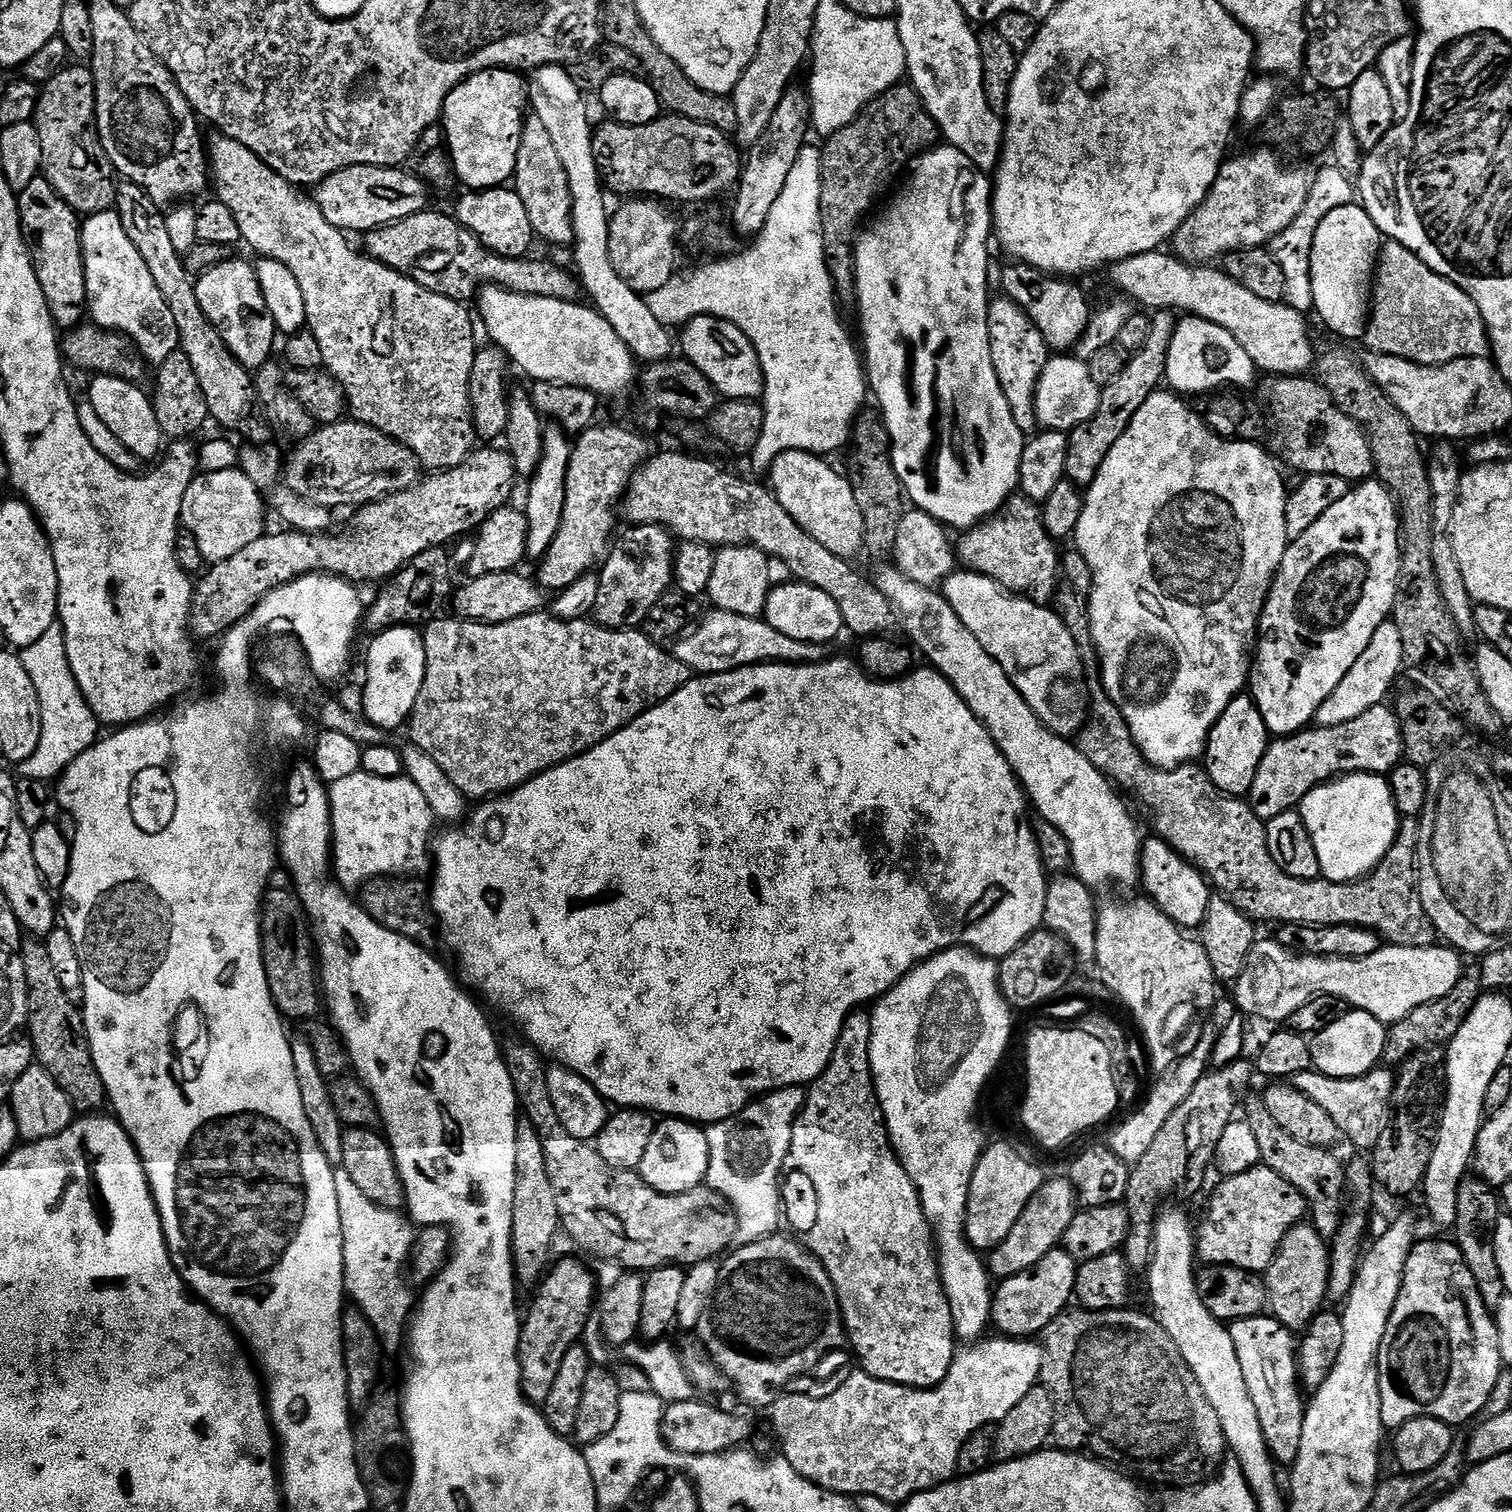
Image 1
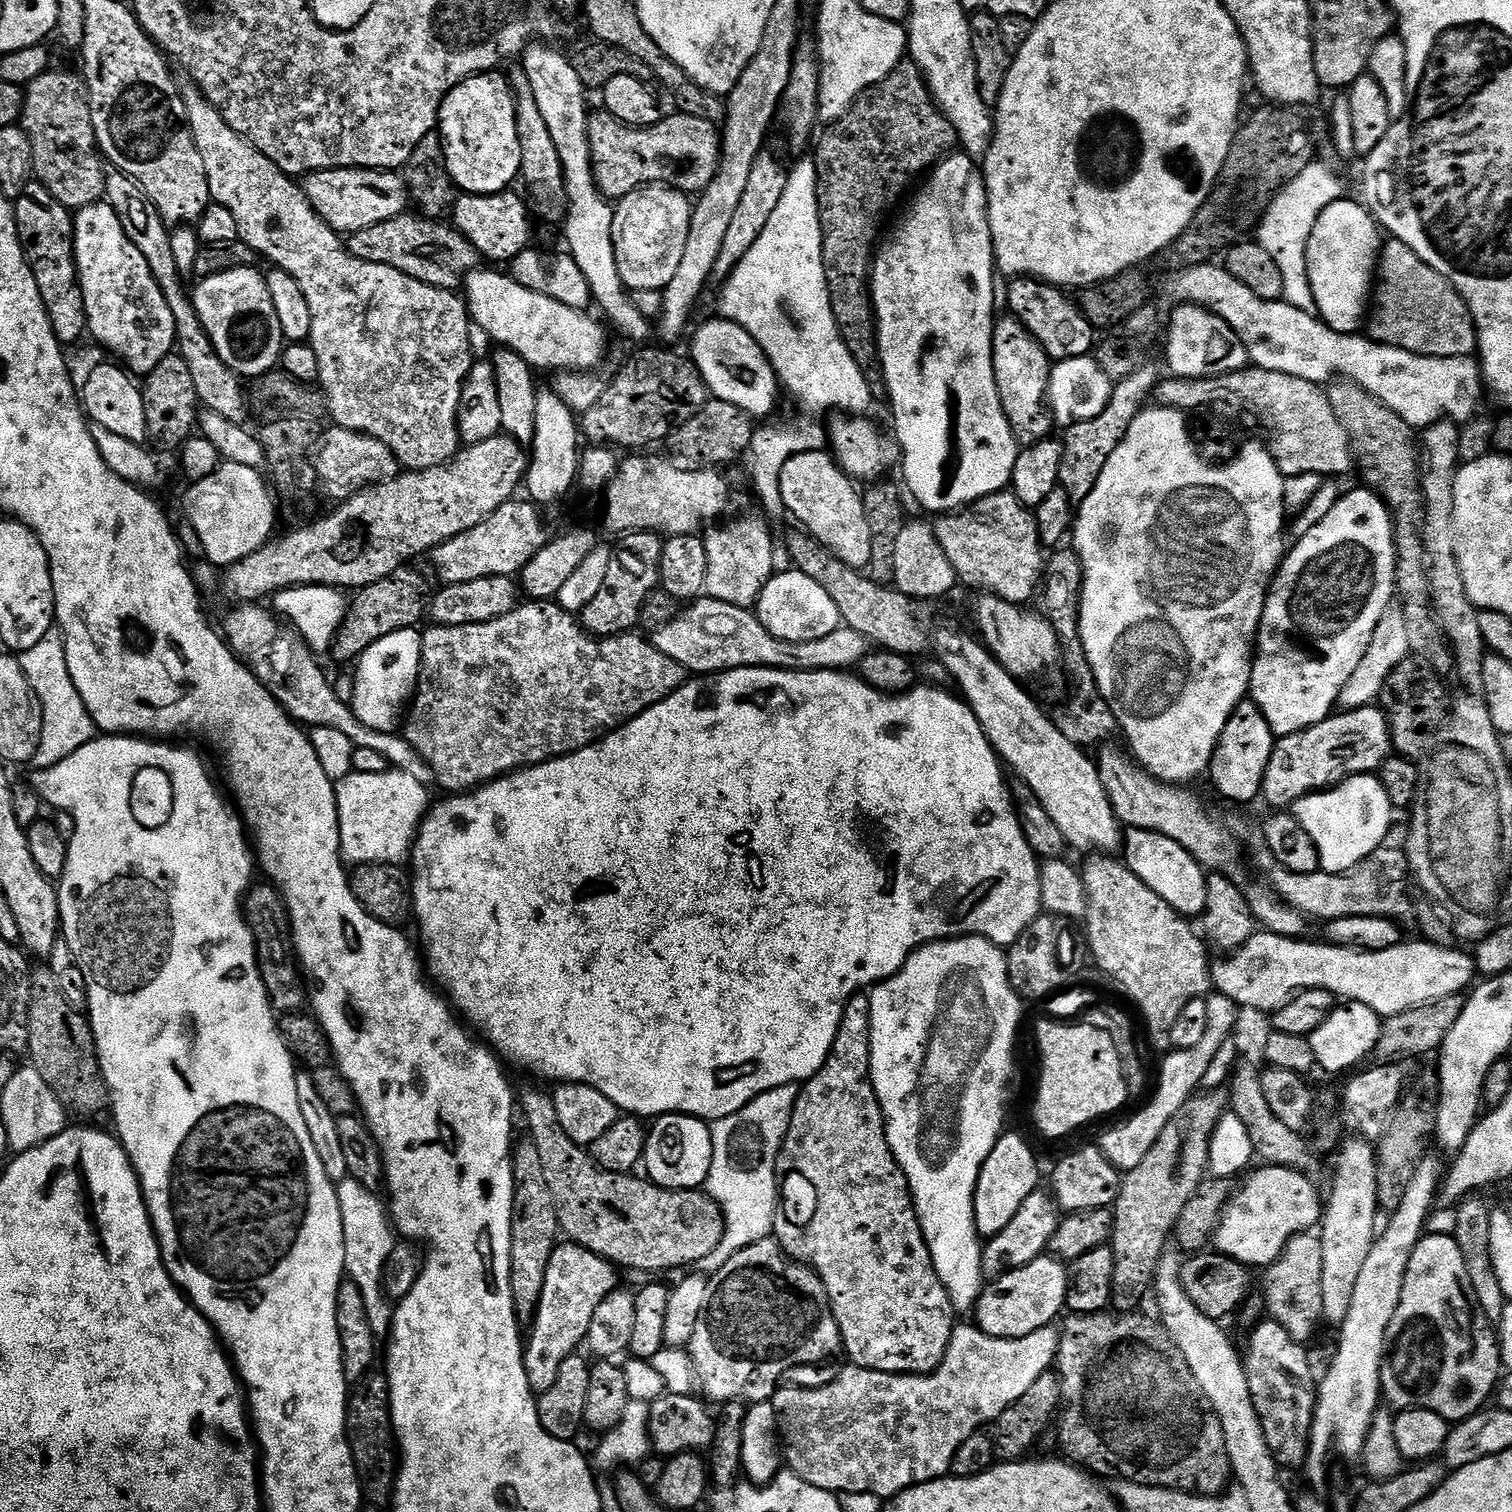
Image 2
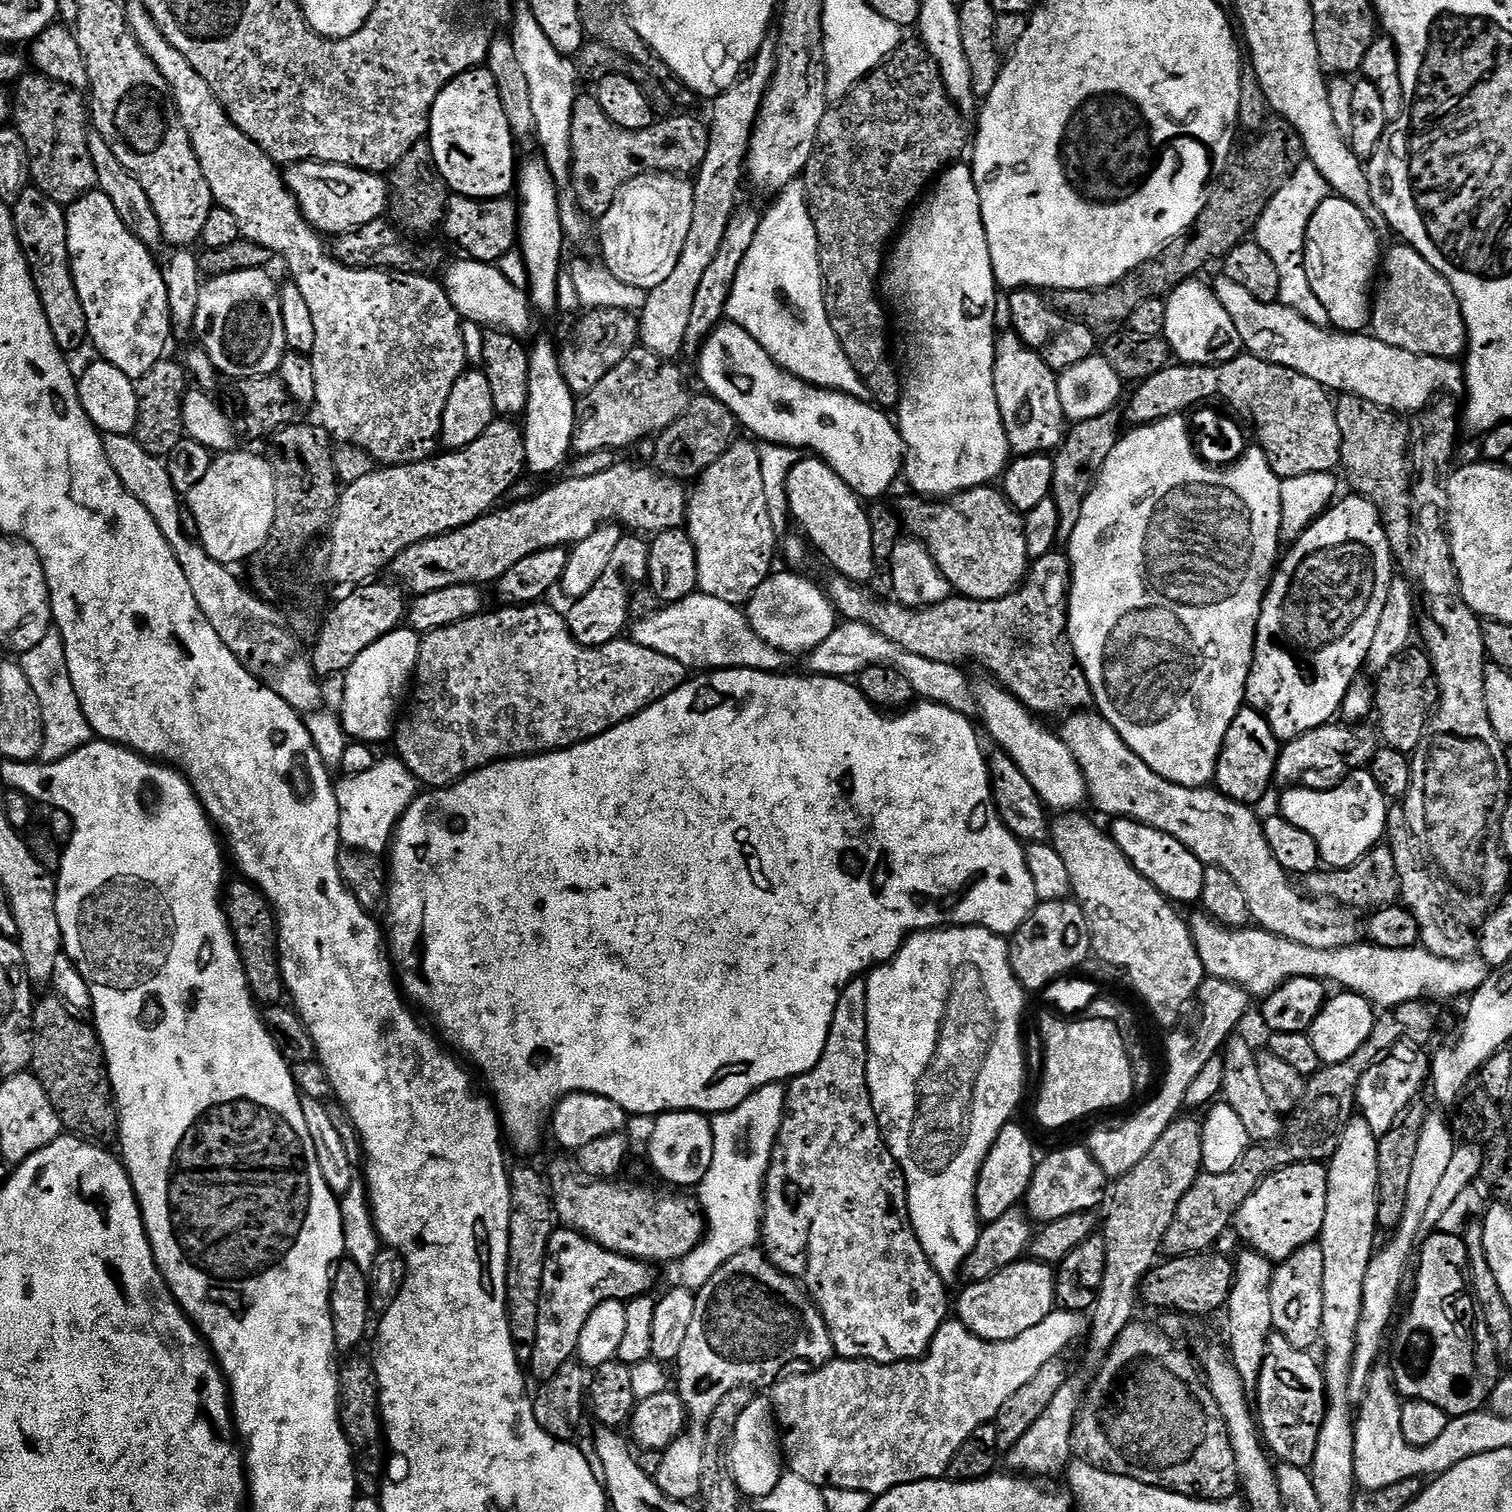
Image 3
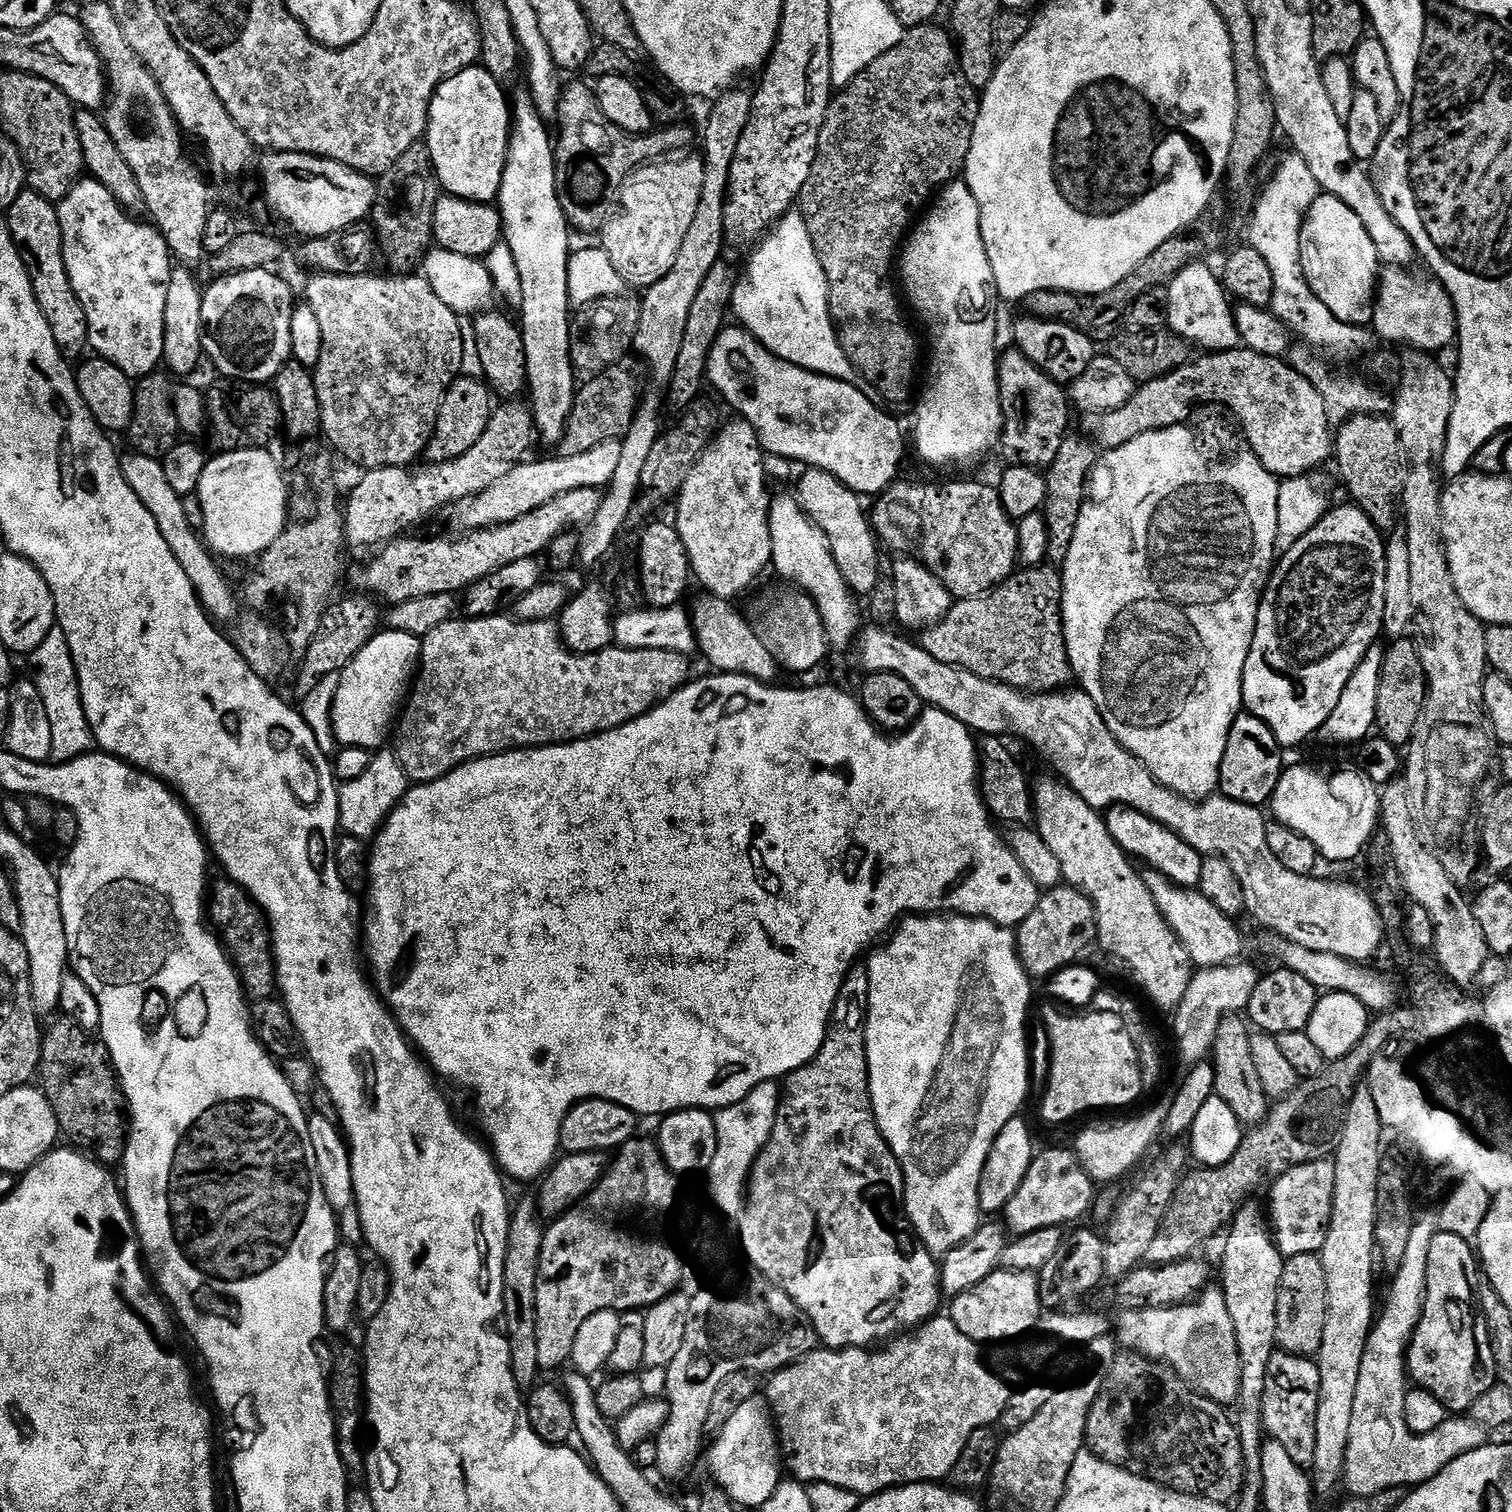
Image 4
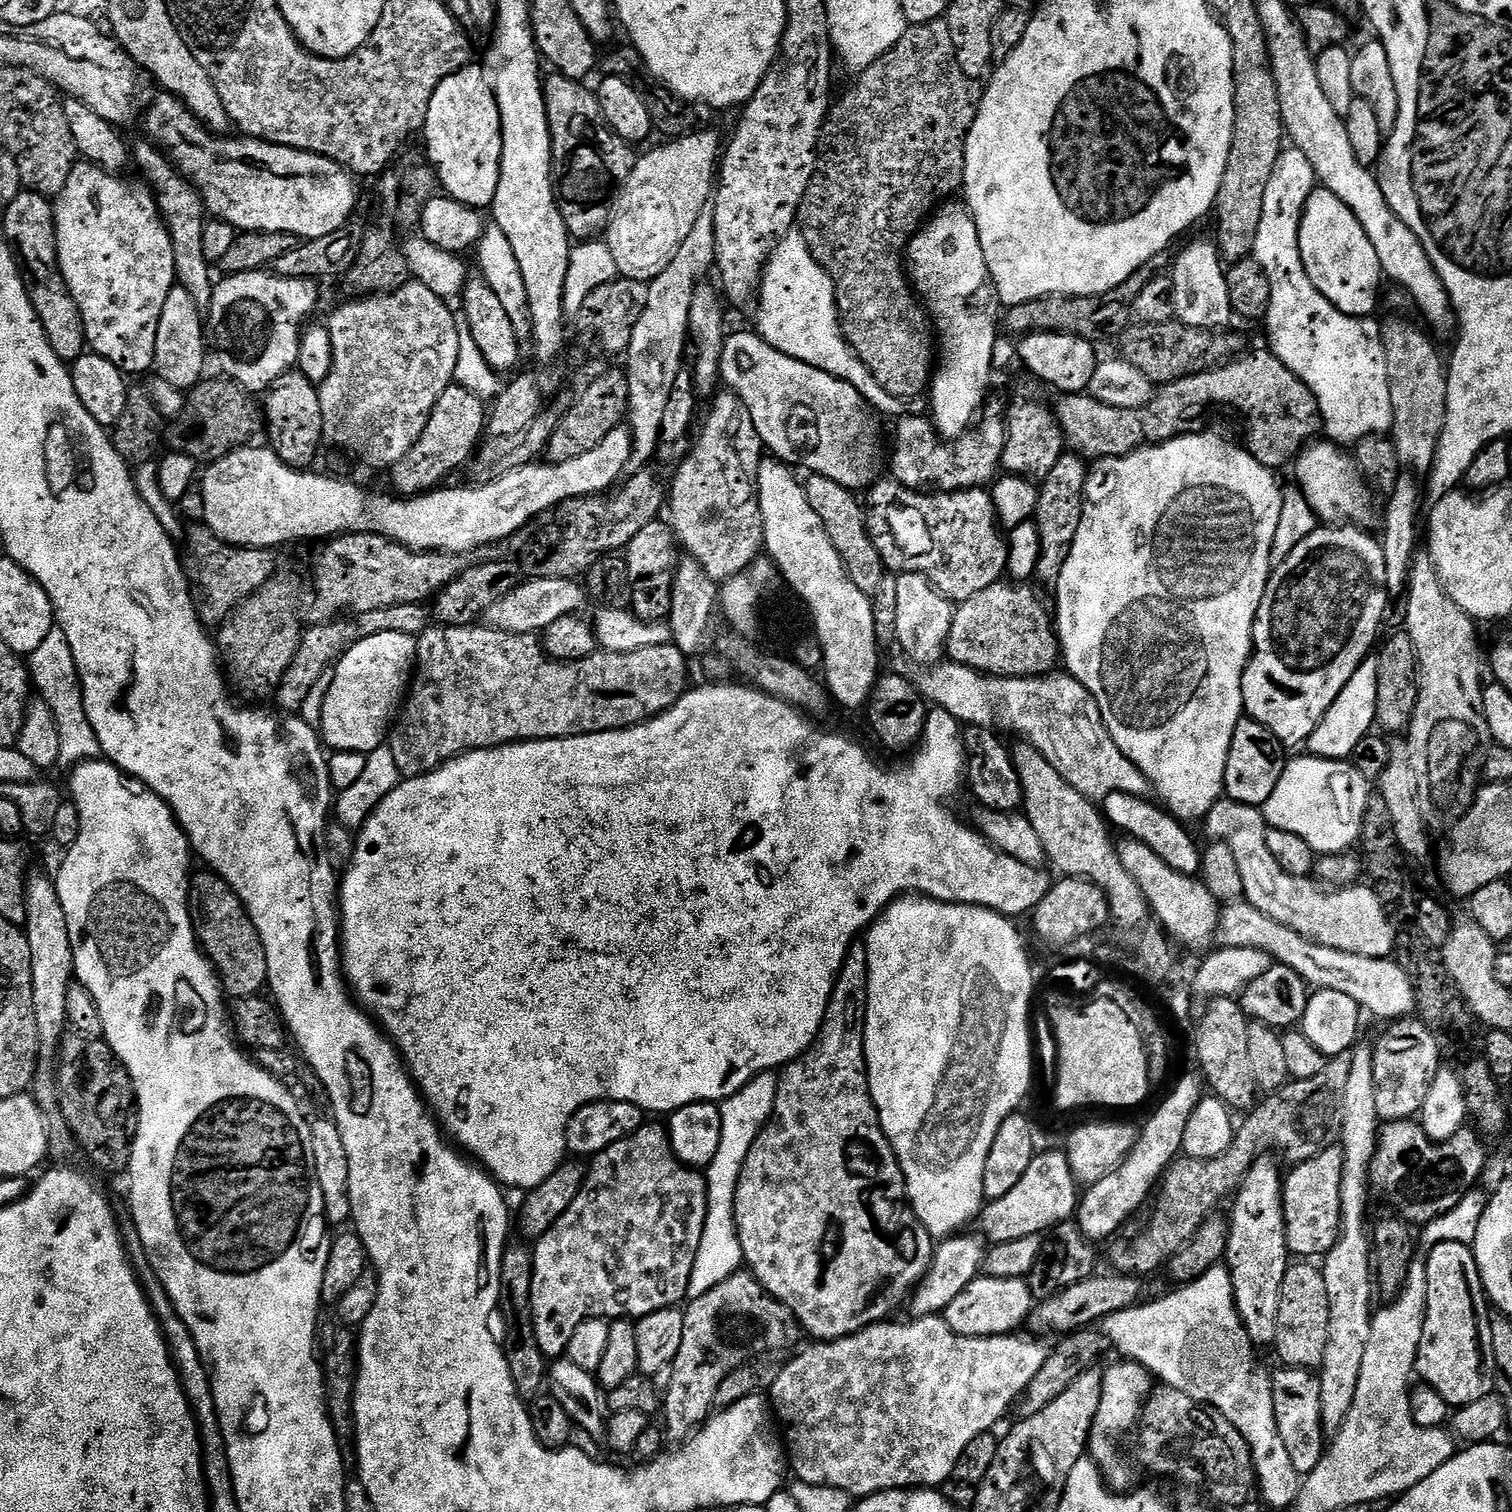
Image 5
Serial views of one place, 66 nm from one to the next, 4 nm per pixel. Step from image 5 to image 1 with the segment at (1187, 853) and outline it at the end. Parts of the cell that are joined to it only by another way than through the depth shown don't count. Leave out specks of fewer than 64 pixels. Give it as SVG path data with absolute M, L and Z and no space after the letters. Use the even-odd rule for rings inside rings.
M1159 838L1151 839L1145 839L1140 845L1140 878L1142 888L1148 891L1145 892L1147 899L1153 900L1162 910L1162 914L1166 914L1166 918L1170 918L1180 928L1185 930L1199 929L1203 919L1206 918L1207 906L1214 897L1210 891L1209 881L1204 873L1198 871L1186 857L1179 856L1166 841Z

